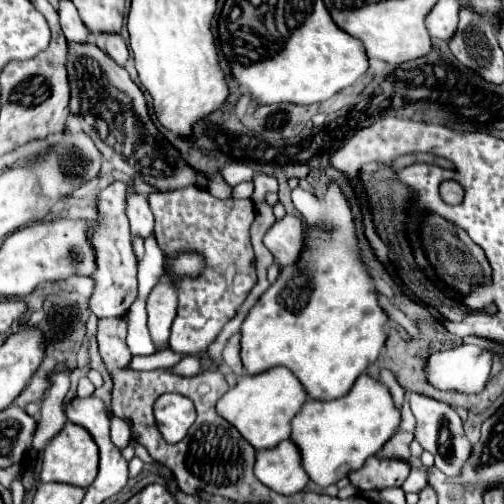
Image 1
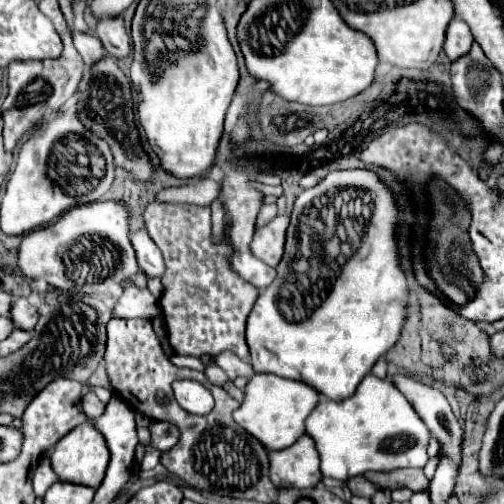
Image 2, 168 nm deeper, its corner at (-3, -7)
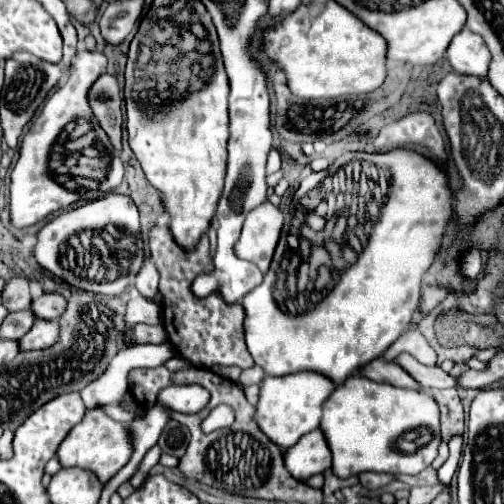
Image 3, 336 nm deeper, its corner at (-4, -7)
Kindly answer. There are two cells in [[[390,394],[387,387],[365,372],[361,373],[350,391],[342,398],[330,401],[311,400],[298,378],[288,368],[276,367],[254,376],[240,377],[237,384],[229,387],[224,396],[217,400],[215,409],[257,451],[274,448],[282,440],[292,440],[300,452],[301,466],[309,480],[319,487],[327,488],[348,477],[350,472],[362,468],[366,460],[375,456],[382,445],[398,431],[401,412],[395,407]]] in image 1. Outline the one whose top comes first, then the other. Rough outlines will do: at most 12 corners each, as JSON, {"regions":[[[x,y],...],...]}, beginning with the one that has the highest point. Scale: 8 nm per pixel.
{"regions":[[[288,368],[245,375],[219,416],[259,451],[289,439],[308,400]],[[365,372],[309,399],[289,440],[322,488],[362,468],[400,428],[387,387]]]}

